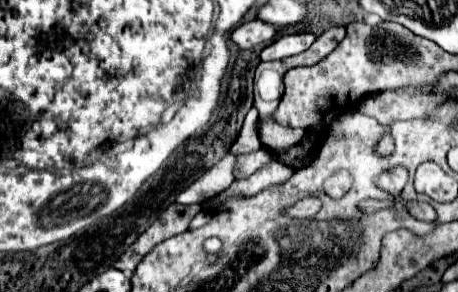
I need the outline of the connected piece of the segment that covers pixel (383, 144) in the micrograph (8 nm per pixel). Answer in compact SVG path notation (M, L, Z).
M385 133L385 135L379 139L375 151L377 151L377 155L381 155L381 157L389 157L389 155L393 153L393 139L391 139L389 133Z

